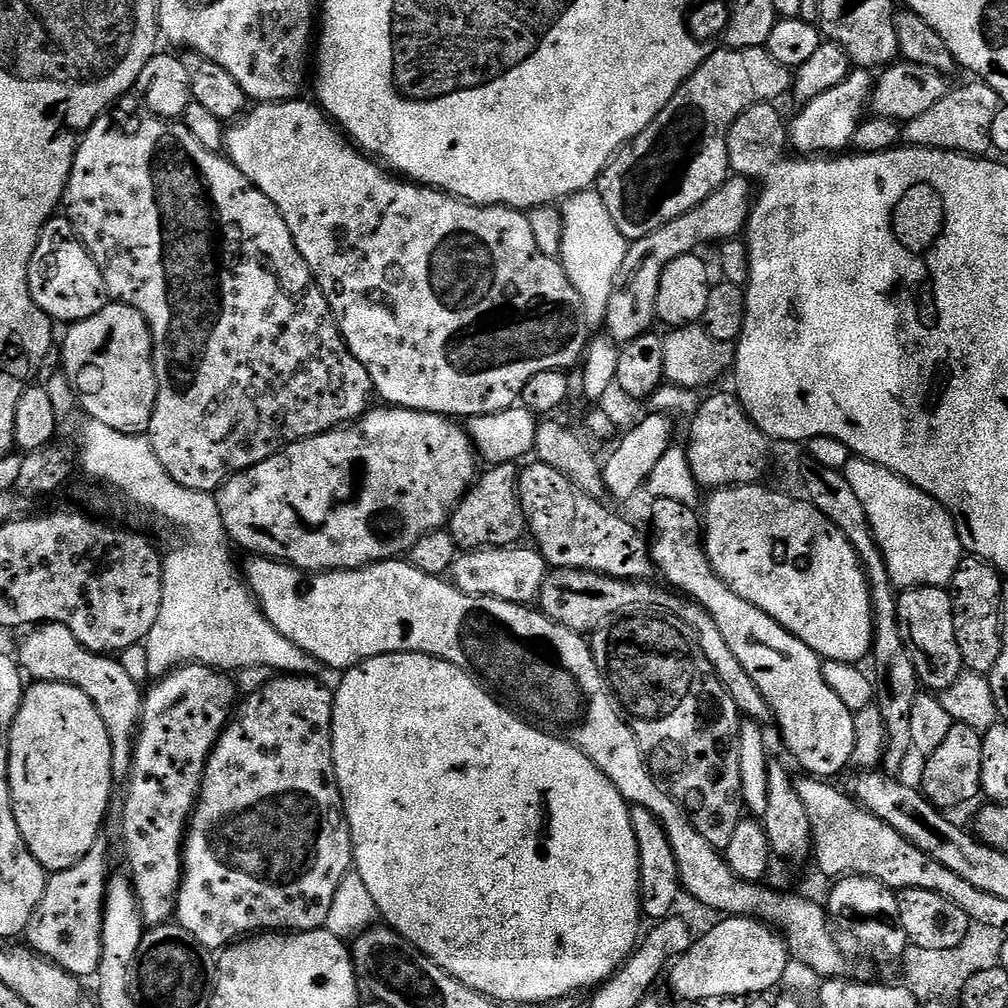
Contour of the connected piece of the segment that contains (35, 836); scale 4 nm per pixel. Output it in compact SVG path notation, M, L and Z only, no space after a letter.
M49 680L29 683L8 735L8 785L18 830L45 872L74 866L101 839L100 827L112 800L112 783L112 739L94 702L73 684Z

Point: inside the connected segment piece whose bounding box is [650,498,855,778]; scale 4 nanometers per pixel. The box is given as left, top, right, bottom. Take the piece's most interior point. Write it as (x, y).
(817, 727)

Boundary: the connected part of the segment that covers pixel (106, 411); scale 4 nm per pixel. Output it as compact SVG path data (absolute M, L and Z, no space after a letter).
M108 302L101 312L78 321L67 331L62 372L73 386L79 407L84 407L85 417L122 434L145 435L158 398L152 332L146 318L130 306Z

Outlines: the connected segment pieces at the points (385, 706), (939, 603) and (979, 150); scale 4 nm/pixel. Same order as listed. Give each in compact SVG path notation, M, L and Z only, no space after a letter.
M395 652L389 656L375 656L358 666L347 669L343 673L340 685L335 685L334 699L332 702L332 757L334 758L334 770L336 781L340 787L340 793L344 796L344 812L348 815L348 824L352 827L352 858L354 870L370 890L376 903L376 911L382 917L383 923L389 928L395 928L401 936L406 937L422 954L426 954L438 967L446 970L458 982L462 982L468 988L478 990L482 995L500 1002L514 1002L518 1006L524 1004L540 1004L546 1006L551 1000L560 1000L563 996L580 994L583 988L595 989L605 982L612 980L623 968L624 963L636 951L638 941L641 939L640 920L642 921L642 905L640 902L640 854L634 826L632 825L632 808L622 794L598 770L586 754L569 744L567 740L559 736L550 736L547 732L541 732L539 728L528 723L517 713L509 710L489 689L485 688L475 676L462 671L445 660L439 660L433 656L423 656L417 652Z
M909 588L899 593L896 605L902 638L910 650L910 658L914 658L914 670L921 685L936 694L945 692L965 671L954 634L951 595L942 588Z
M971 82L965 88L953 87L942 98L926 110L926 114L918 114L918 118L907 121L902 128L902 140L905 145L914 148L940 148L944 152L961 152L963 156L985 155L984 151L992 148L990 126L998 110L1002 106L1000 95L983 82Z

